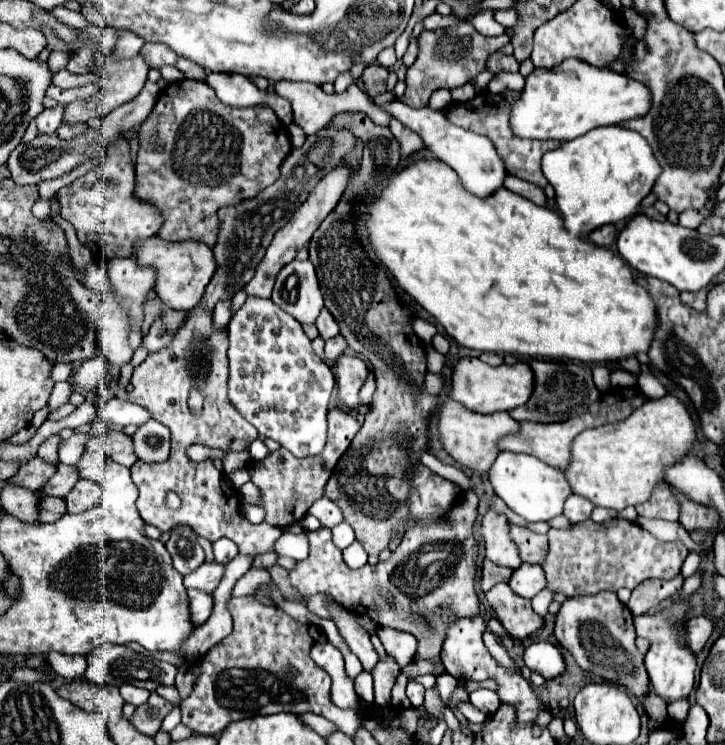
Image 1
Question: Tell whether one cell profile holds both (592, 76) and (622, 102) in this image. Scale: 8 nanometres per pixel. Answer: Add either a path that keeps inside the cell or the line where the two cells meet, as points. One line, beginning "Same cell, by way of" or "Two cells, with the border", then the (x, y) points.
Same cell, by way of (612, 100)

